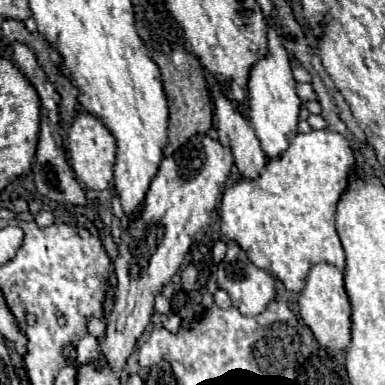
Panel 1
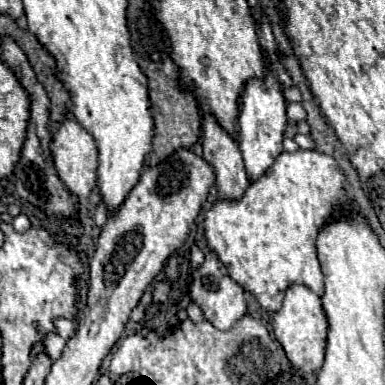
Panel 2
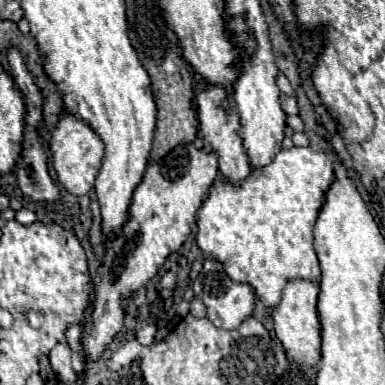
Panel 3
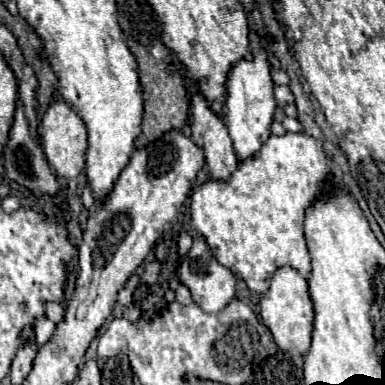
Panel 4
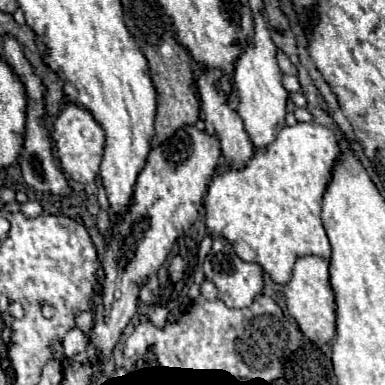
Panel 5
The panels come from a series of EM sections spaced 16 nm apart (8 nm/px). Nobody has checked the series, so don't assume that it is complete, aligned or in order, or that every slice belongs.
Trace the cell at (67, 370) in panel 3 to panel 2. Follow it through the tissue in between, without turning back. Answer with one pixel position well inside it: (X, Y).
(56, 345)

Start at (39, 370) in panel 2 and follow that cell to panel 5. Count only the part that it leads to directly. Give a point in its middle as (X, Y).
(51, 380)

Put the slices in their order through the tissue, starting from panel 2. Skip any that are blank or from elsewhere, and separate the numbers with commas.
2, 4, 1, 5, 3

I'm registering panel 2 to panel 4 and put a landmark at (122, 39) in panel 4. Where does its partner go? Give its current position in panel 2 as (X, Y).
(133, 56)

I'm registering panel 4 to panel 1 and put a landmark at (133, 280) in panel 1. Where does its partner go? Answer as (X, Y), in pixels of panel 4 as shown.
(97, 269)

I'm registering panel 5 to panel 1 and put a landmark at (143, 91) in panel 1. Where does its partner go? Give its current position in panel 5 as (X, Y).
(131, 83)

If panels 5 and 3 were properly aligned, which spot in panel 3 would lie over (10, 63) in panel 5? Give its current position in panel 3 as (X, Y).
(12, 71)

